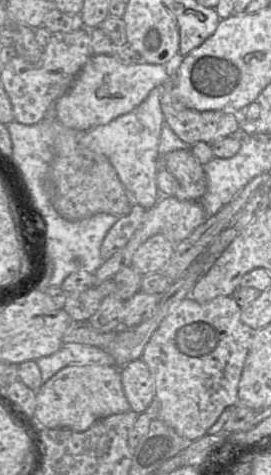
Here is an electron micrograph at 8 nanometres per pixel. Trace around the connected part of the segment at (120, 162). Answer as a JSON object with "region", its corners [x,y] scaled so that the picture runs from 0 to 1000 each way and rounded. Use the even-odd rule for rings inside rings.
{"region":[[[601,179],[565,187],[542,206],[494,232],[432,246],[391,263],[299,276],[295,305],[395,331],[432,362],[483,432],[517,432],[535,442],[561,438],[590,419],[579,364],[594,354],[583,318],[609,246],[594,225]]]}

